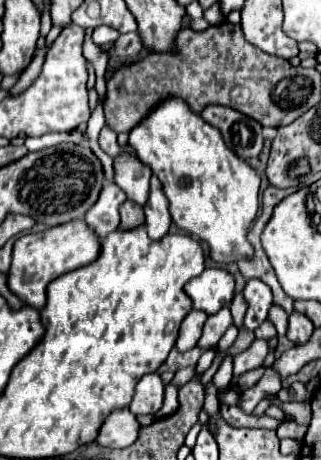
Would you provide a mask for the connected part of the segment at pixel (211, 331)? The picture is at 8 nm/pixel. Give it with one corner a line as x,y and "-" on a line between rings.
224,307
222,313
216,313
212,317
206,319
206,325
204,325
204,331
202,331
202,337
198,341
200,347
216,347
220,337
224,335
224,331
232,325
232,315
230,315
230,309

